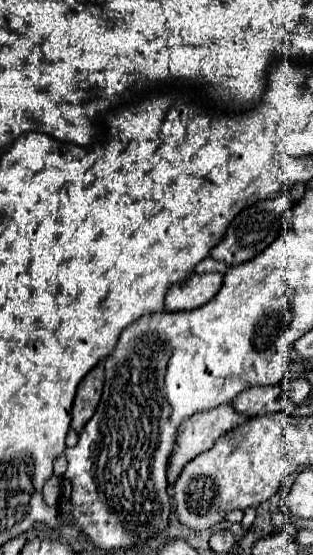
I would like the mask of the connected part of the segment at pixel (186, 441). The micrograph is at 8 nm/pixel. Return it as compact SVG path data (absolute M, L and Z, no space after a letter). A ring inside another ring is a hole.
M230 403L218 405L208 411L200 411L186 419L178 427L178 447L170 461L168 471L168 483L174 483L182 467L198 453L212 447L212 443L226 431L238 427L242 421L246 421L248 415L234 411Z

